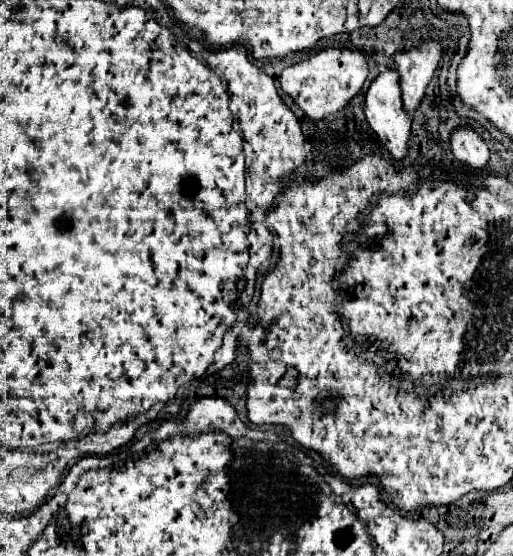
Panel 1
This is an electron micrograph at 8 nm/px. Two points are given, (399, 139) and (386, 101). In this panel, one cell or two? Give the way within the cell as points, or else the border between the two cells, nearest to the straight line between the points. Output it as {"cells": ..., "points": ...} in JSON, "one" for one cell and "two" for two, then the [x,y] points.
{"cells":"one","points":[[393,120]]}

